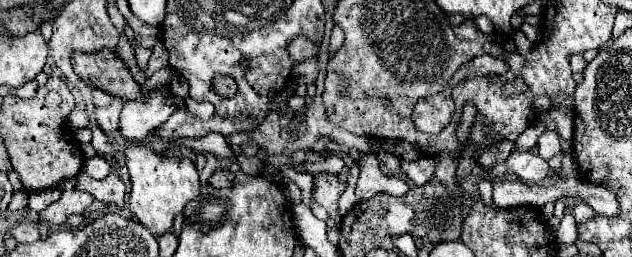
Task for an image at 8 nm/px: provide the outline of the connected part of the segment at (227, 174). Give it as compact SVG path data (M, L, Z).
M218 170L212 174L210 184L216 188L226 188L226 186L232 186L232 180L234 180L234 174L230 170Z

